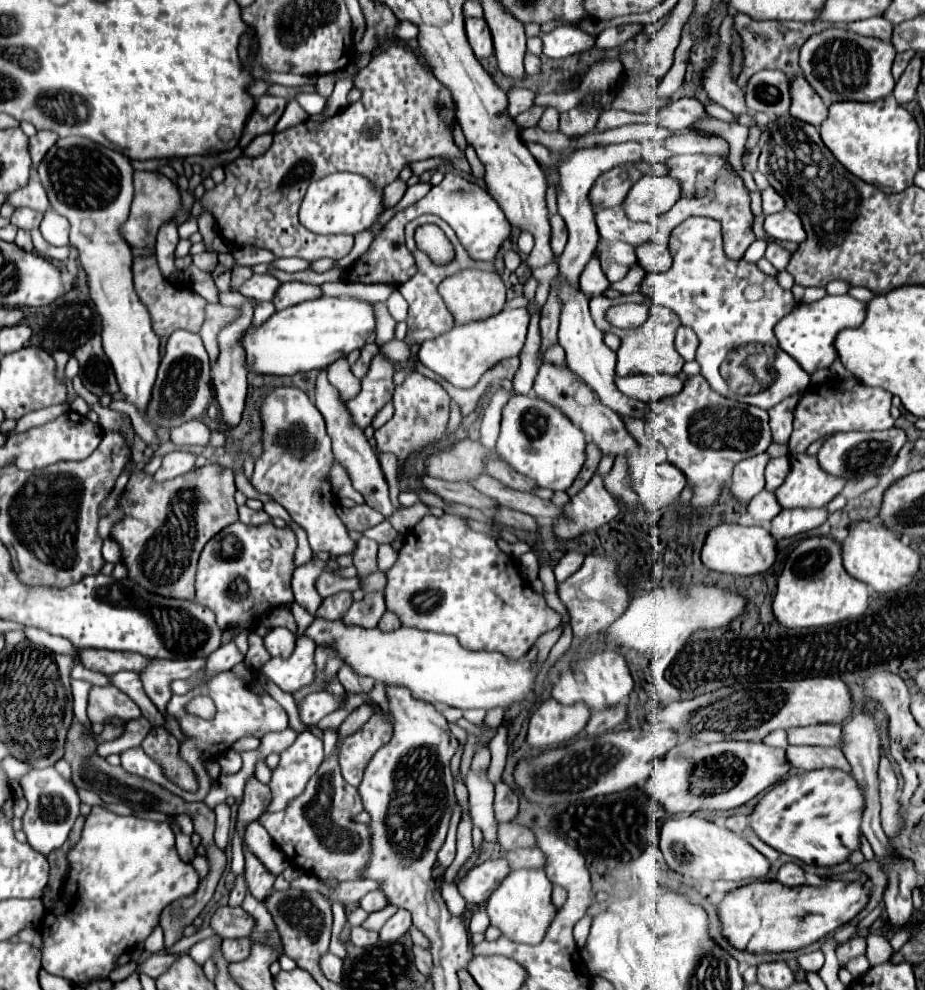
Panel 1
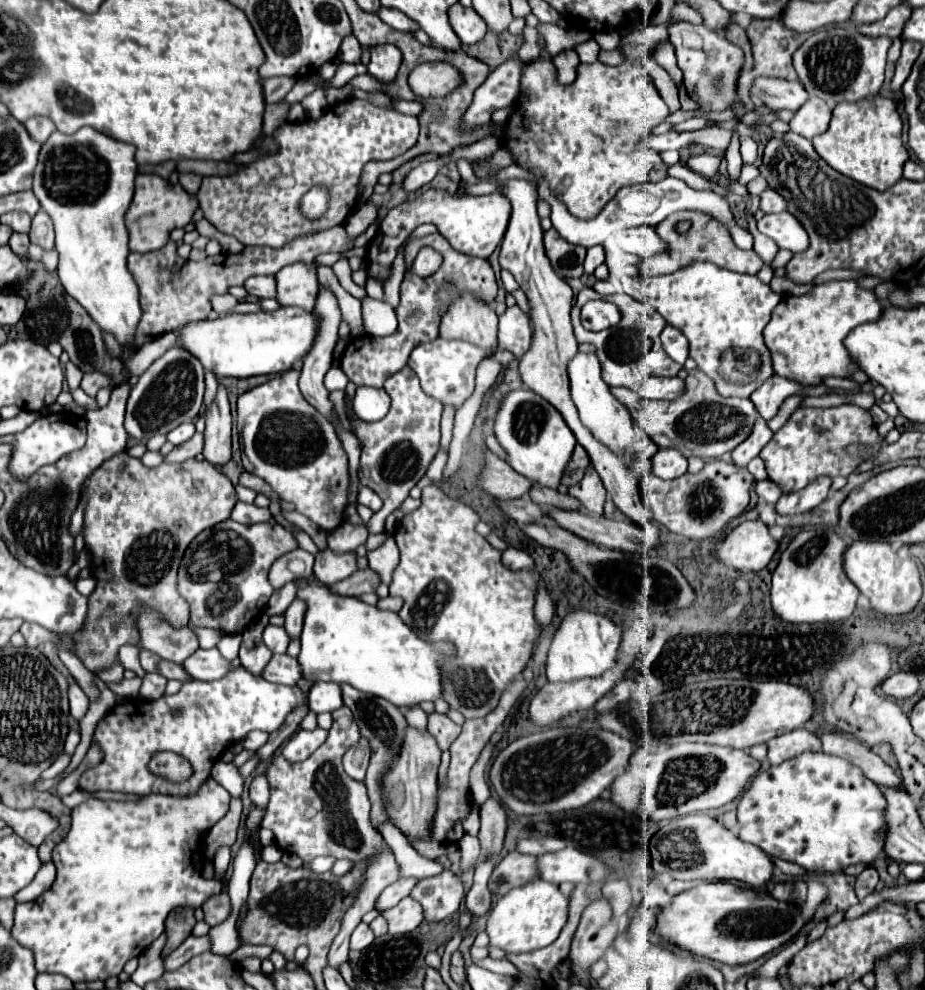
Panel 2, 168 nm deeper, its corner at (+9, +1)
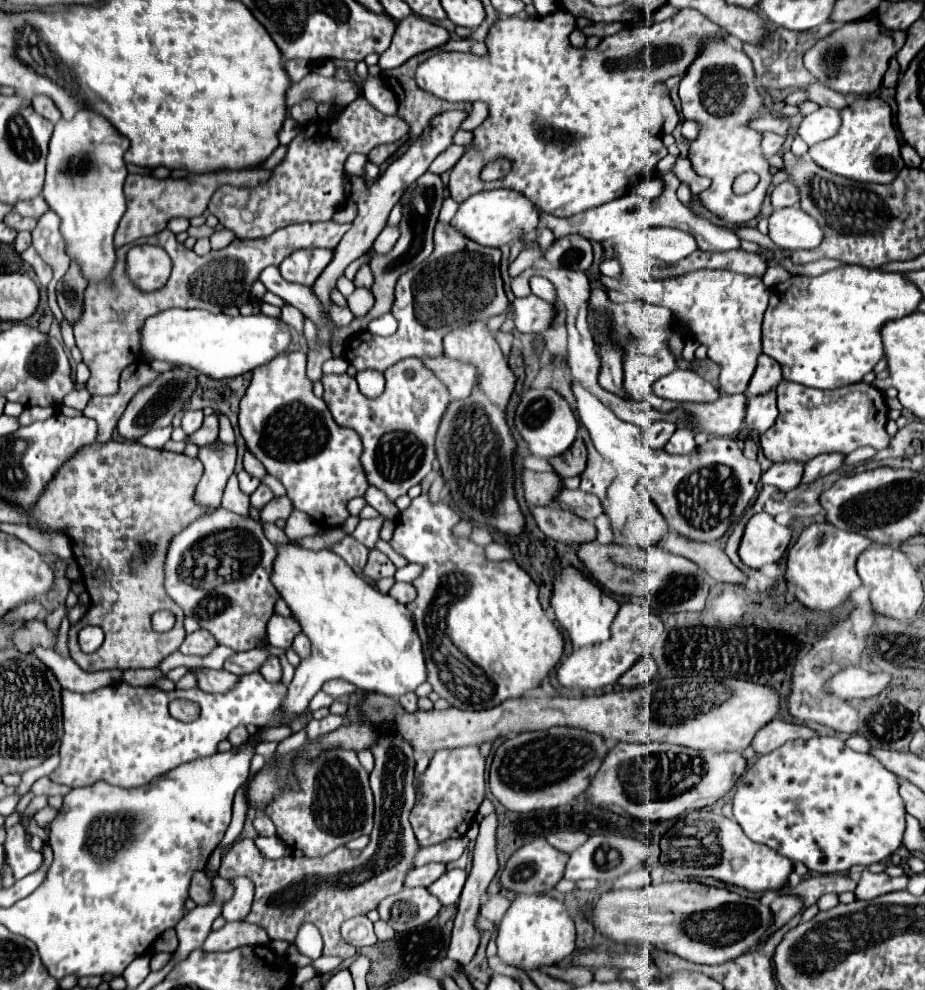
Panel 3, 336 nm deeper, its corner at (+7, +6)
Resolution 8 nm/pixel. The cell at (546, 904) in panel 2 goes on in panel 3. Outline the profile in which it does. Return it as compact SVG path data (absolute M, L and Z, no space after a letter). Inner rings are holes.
M522 893L512 901L506 917L500 923L500 933L496 937L498 957L520 971L538 971L544 967L560 965L570 959L576 951L576 929L574 923L558 899L548 895L528 895Z

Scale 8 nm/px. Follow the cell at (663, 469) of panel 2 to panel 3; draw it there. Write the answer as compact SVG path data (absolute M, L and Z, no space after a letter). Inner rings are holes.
M680 427L674 431L672 439L666 443L664 451L672 453L672 455L686 455L692 451L692 447L696 447L694 443L694 431L692 429L686 429L686 427Z

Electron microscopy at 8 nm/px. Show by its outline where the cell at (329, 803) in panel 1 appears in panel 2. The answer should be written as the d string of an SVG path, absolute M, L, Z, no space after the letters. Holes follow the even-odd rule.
M346 706L338 708L332 716L334 724L328 732L326 742L310 758L296 764L286 764L282 756L274 756L264 766L264 776L270 784L270 802L260 826L274 832L280 850L296 854L304 862L310 862L316 856L332 856L336 860L350 860L354 866L358 862L368 864L360 888L354 894L354 902L342 916L340 932L332 940L328 952L328 964L338 968L338 964L348 962L348 938L352 930L358 926L362 916L374 908L374 902L382 888L396 882L398 866L392 848L384 842L384 838L374 830L370 822L370 798L366 794L364 782L352 780L342 770L342 754L360 738L354 716Z

